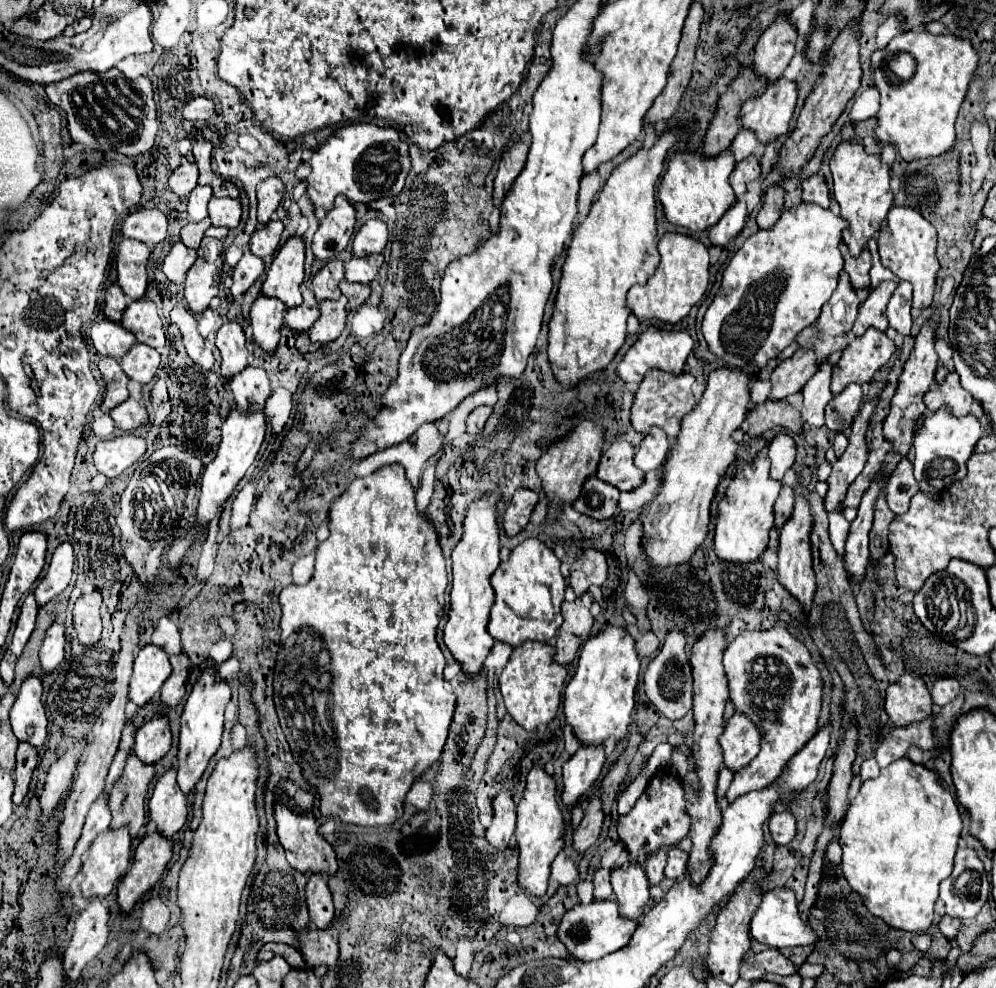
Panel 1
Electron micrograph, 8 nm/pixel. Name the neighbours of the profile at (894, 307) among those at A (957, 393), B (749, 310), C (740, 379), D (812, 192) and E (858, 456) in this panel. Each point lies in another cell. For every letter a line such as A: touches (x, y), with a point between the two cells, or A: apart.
A: apart
B: apart
C: apart
D: apart
E: apart

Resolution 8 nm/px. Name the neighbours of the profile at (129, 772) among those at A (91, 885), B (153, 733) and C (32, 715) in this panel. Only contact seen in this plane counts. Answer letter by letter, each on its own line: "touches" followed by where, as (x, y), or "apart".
A: touches (126, 828)
B: touches (140, 759)
C: apart

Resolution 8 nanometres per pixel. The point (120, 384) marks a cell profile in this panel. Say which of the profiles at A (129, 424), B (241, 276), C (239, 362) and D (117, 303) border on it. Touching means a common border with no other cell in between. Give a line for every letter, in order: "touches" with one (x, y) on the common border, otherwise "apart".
A: touches (119, 404)
B: apart
C: apart
D: apart

